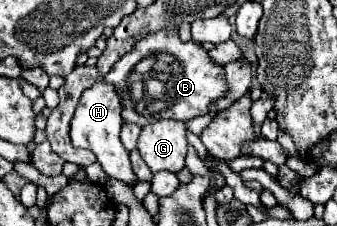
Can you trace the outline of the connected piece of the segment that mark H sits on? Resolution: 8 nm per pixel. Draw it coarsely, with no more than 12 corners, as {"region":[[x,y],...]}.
{"region":[[104,81],[82,93],[70,139],[108,177],[136,183],[120,141],[120,97]]}

